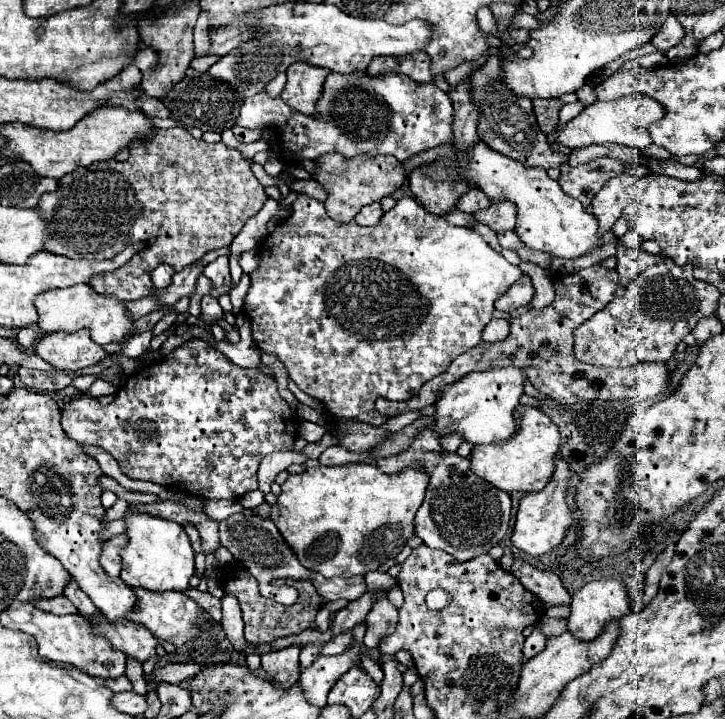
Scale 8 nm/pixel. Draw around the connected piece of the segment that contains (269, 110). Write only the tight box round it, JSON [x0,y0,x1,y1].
[236,73,452,163]

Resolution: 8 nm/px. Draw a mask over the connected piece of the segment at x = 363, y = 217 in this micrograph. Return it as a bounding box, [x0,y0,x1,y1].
[354,203,382,225]

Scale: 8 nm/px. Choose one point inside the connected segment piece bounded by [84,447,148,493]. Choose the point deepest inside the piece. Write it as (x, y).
(109, 467)

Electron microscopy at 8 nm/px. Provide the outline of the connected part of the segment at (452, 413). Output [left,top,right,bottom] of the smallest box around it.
[430,367,526,445]

